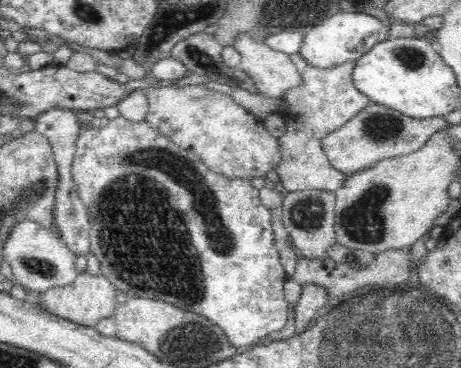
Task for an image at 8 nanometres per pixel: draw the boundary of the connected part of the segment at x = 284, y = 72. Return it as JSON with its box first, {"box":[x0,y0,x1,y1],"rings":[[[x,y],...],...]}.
{"box":[232,33,302,98],"rings":[[[249,33],[240,34],[232,47],[241,54],[240,67],[252,78],[260,94],[282,98],[292,87],[300,86],[302,76],[286,53],[252,40]]]}

